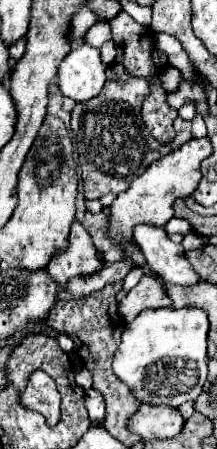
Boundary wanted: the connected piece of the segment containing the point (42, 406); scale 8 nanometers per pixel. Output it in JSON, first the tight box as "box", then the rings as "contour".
{"box":[20,371,60,427],"contour":[[[34,371],[20,393],[20,405],[41,413],[52,427],[60,421],[60,393],[54,379],[44,371]]]}

